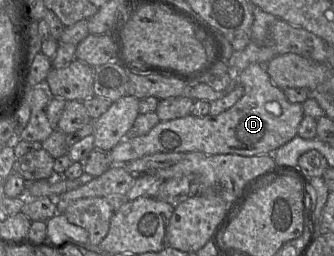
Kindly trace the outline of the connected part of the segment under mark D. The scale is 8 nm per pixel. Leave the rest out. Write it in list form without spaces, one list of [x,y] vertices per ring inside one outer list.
[[[249,65],[237,74],[236,83],[243,88],[243,96],[228,110],[216,116],[188,115],[160,121],[143,136],[125,137],[106,152],[110,166],[155,153],[202,152],[211,155],[257,156],[269,154],[297,136],[299,124],[305,116],[302,105],[287,100],[284,91],[271,81],[265,65]]]

